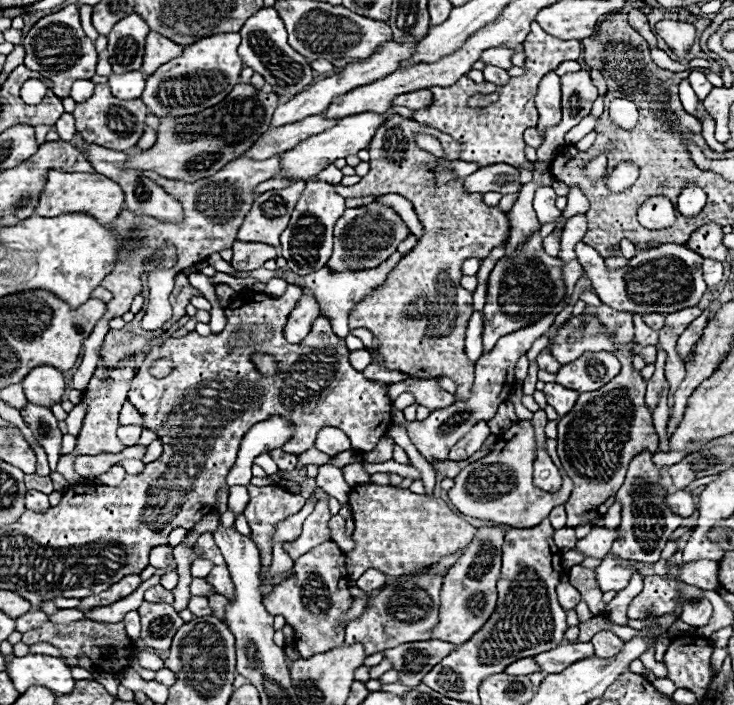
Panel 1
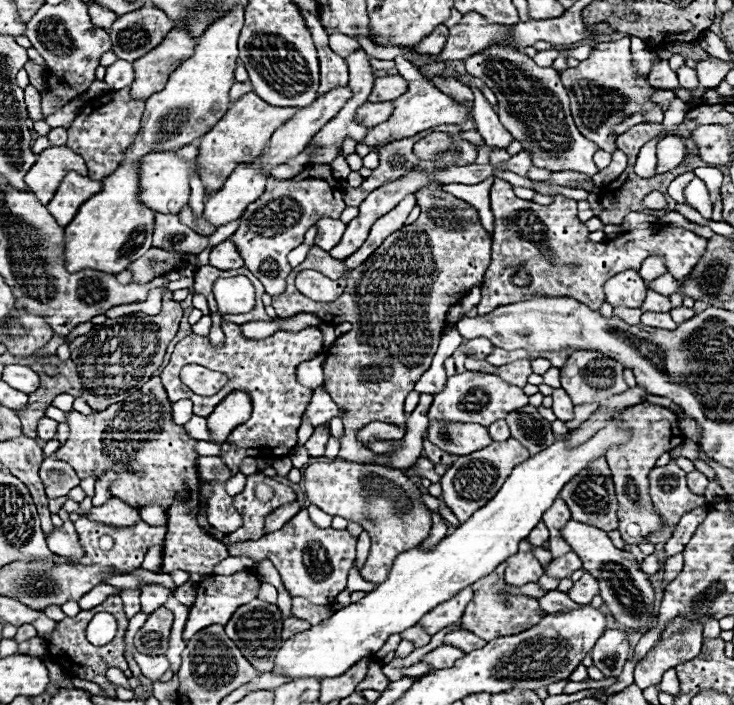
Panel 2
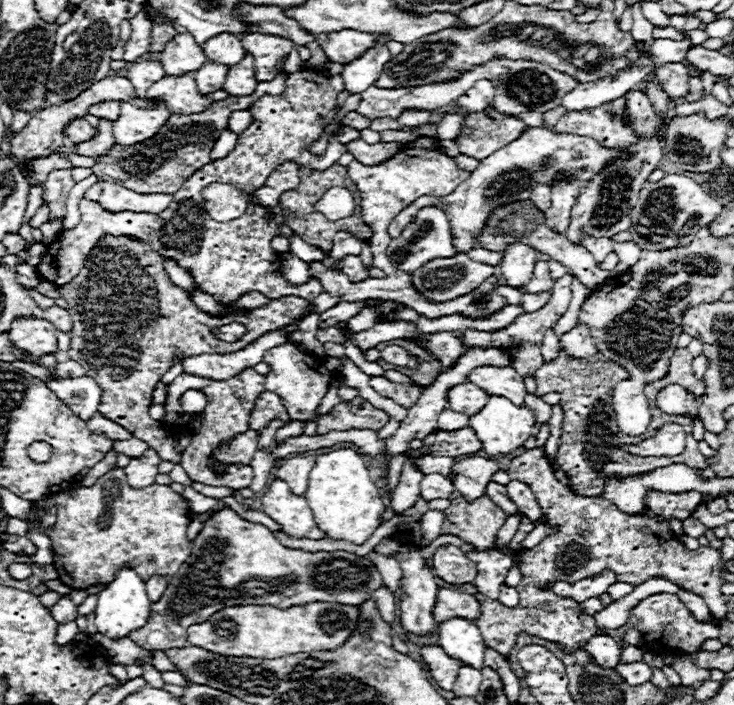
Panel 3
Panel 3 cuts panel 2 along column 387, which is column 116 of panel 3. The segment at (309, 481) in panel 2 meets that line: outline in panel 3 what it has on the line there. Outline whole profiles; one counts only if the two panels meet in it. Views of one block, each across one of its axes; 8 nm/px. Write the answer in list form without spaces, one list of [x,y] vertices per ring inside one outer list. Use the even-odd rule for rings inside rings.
[[[112,468],[112,470],[106,472],[104,476],[100,476],[94,486],[88,486],[88,488],[66,488],[66,490],[54,494],[54,506],[58,508],[58,512],[56,512],[56,522],[46,530],[46,536],[48,536],[50,542],[52,542],[54,566],[56,566],[56,570],[58,570],[58,578],[60,578],[62,584],[66,584],[66,586],[70,586],[70,588],[78,588],[78,590],[80,590],[80,588],[88,588],[88,586],[92,586],[92,584],[106,584],[106,582],[112,580],[114,574],[118,574],[118,570],[122,570],[122,566],[130,566],[130,570],[134,570],[144,582],[146,582],[150,576],[154,576],[154,574],[158,574],[158,576],[172,576],[172,574],[176,574],[176,572],[180,570],[182,562],[186,562],[186,558],[190,558],[190,544],[188,544],[188,538],[186,538],[186,528],[188,528],[188,524],[190,524],[192,512],[190,512],[190,506],[186,504],[186,500],[184,500],[180,494],[176,494],[170,486],[158,486],[158,484],[154,484],[154,486],[148,486],[146,490],[134,490],[134,488],[128,486],[128,482],[126,482],[124,468]]]

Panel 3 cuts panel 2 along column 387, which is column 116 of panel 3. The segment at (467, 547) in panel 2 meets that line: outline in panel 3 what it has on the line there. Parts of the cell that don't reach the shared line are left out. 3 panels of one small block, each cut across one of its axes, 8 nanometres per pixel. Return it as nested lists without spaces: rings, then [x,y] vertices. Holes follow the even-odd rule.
[[[124,568],[118,578],[110,584],[106,584],[106,588],[98,594],[98,604],[96,604],[96,630],[112,640],[120,640],[126,638],[132,630],[138,630],[146,624],[148,616],[150,616],[150,606],[152,602],[146,596],[146,588],[144,582],[136,576],[136,572]]]

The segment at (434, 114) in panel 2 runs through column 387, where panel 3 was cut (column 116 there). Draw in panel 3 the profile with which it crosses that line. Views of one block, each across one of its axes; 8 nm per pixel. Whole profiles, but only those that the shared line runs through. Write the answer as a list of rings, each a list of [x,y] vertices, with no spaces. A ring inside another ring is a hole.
[[[122,102],[120,118],[112,124],[116,144],[132,146],[152,138],[166,124],[166,118],[170,118],[170,112],[164,108],[136,108]]]

